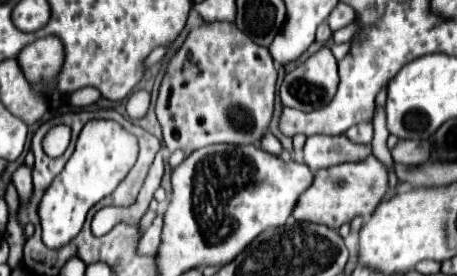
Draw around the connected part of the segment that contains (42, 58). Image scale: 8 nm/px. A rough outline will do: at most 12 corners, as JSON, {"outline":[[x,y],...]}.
{"outline":[[56,36],[22,48],[16,60],[30,84],[50,84],[64,64]]}

